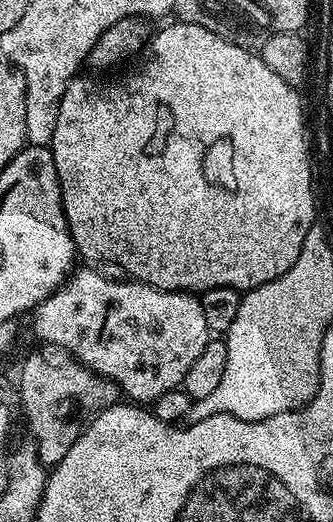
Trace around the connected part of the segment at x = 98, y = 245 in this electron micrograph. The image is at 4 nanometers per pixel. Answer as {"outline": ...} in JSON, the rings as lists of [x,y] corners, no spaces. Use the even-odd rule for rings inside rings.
{"outline":[[[174,21],[168,27],[156,30],[149,40],[145,56],[147,60],[140,65],[139,71],[135,71],[128,77],[127,83],[123,79],[103,79],[107,77],[95,77],[99,79],[82,79],[76,77],[65,89],[61,97],[61,109],[57,109],[57,129],[53,129],[53,141],[51,142],[51,152],[53,153],[53,165],[57,165],[57,177],[59,178],[59,188],[63,194],[63,212],[69,225],[71,240],[75,242],[76,252],[87,259],[100,259],[103,263],[116,263],[123,271],[128,271],[132,280],[140,283],[147,283],[150,287],[155,287],[159,291],[190,291],[192,293],[202,293],[214,287],[236,287],[240,293],[246,293],[253,287],[260,287],[277,277],[281,273],[288,271],[297,261],[301,253],[301,245],[305,245],[305,233],[316,226],[315,219],[315,191],[311,188],[311,151],[309,137],[307,141],[307,127],[303,124],[303,103],[299,100],[300,92],[294,87],[290,87],[254,50],[233,45],[225,37],[213,33],[209,29],[201,29],[201,25],[193,25],[182,21]]]}

